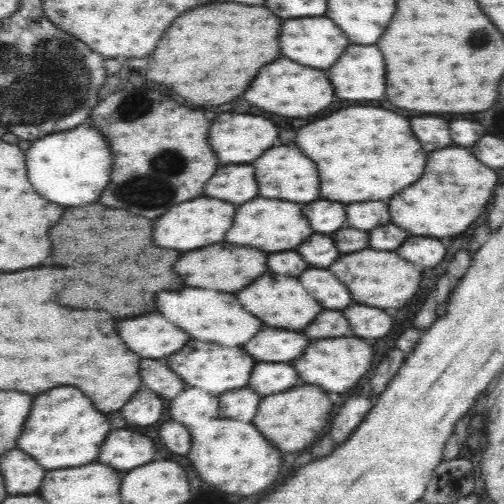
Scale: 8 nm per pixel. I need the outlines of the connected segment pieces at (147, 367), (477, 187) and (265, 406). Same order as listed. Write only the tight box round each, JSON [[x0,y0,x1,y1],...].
[[138,358,182,398],[388,146,496,238],[252,386,330,452]]

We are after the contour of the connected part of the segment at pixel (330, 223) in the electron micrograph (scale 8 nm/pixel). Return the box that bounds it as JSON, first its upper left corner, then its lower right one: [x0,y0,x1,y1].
[302,200,346,234]

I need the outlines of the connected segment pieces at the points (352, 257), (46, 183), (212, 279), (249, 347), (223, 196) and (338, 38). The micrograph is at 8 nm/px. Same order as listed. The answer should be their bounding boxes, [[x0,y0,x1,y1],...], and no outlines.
[[328,250,420,308],[26,124,112,206],[174,242,266,292],[242,328,308,362],[204,164,256,204],[278,16,348,70]]

